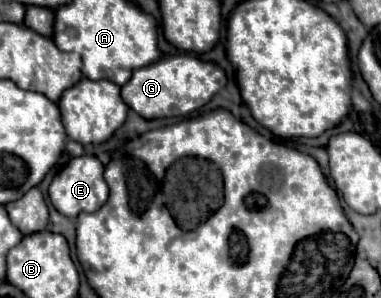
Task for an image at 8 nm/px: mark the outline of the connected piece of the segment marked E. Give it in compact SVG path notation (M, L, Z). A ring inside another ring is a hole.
M95 156L73 158L53 178L53 182L49 186L49 198L51 198L51 204L57 208L57 212L67 216L67 218L77 218L79 212L99 210L109 198L109 188L107 188L107 182L103 180L103 164Z

